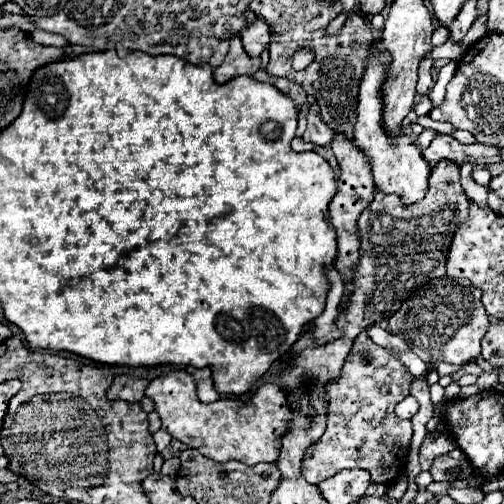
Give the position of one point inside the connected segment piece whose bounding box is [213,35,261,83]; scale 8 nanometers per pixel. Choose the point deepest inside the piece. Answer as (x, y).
(237, 62)

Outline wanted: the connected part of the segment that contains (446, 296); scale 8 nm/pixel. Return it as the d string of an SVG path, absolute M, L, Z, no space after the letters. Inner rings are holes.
M441 277L441 279L433 279L429 283L425 283L423 287L415 289L415 295L409 297L403 307L399 311L395 311L395 315L389 317L389 331L401 339L407 341L407 345L425 361L425 363L433 363L433 361L445 361L445 363L465 363L465 361L473 361L479 353L481 353L481 339L485 335L489 327L489 315L481 303L481 289L473 287L469 281L461 281L461 279L449 279L449 277Z

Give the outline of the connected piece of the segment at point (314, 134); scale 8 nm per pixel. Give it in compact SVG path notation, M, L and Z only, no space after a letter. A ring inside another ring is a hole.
M313 103L307 113L307 129L303 133L303 141L311 141L315 145L327 145L331 143L331 139L333 139L333 131L331 127L327 127L327 123L323 123L319 115L319 105Z

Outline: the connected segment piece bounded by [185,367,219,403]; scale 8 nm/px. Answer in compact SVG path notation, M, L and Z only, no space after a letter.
M185 367L187 373L193 375L193 379L197 381L197 395L203 403L211 403L219 399L219 393L213 389L213 377L209 369L193 369L193 367Z

